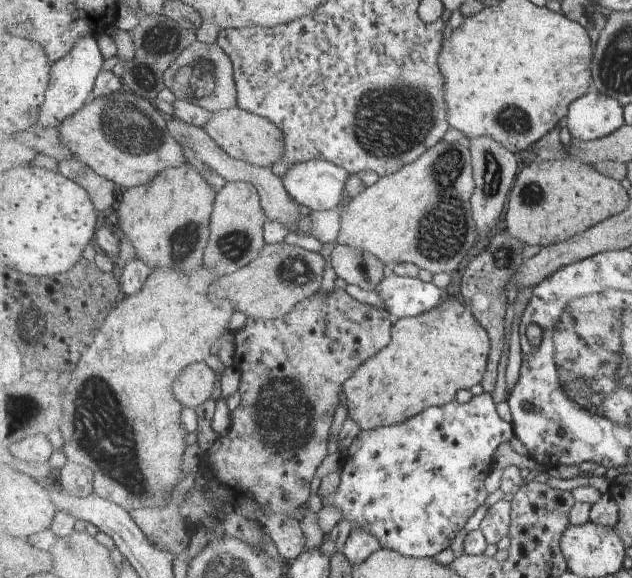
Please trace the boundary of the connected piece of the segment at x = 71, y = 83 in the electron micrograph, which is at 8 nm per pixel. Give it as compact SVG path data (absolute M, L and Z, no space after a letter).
M93 34L81 36L73 49L62 60L52 64L50 88L43 102L38 124L41 127L60 127L60 125L86 106L91 99L98 75L103 71L106 57Z

